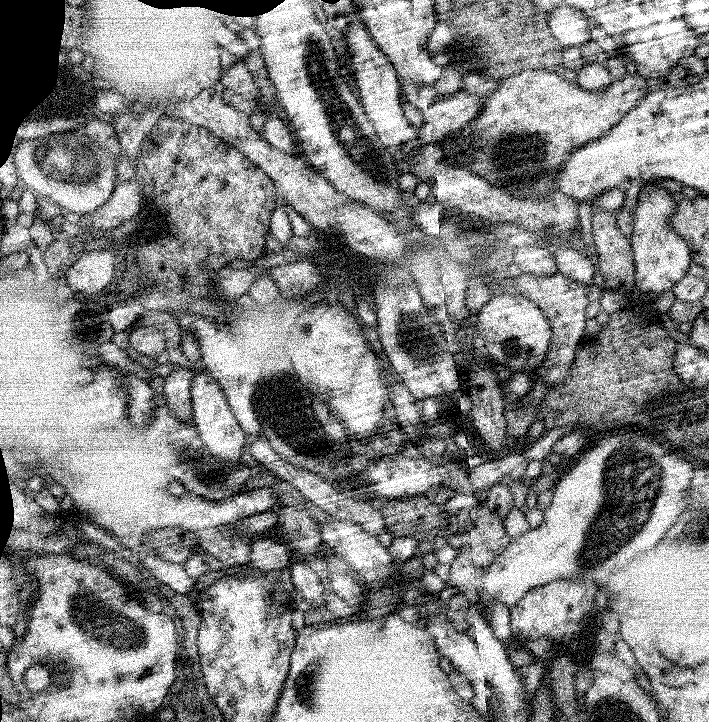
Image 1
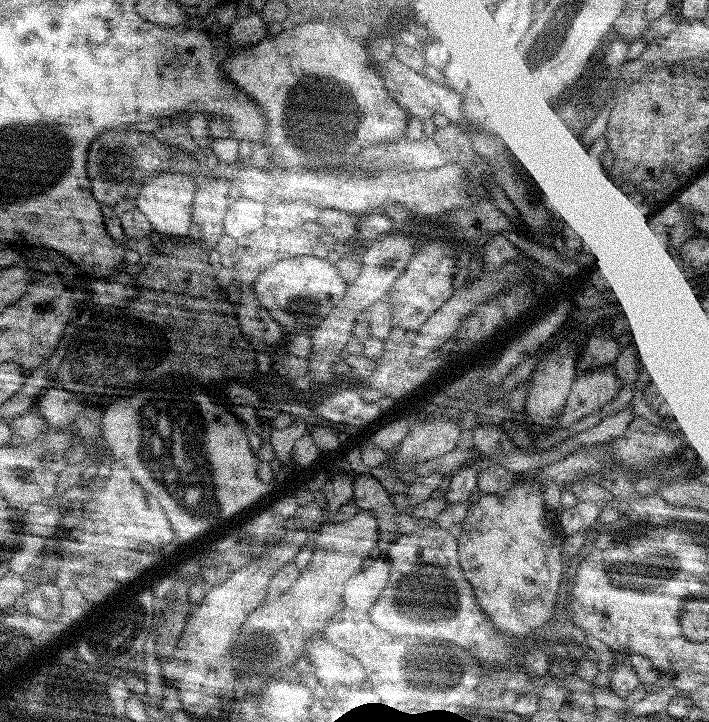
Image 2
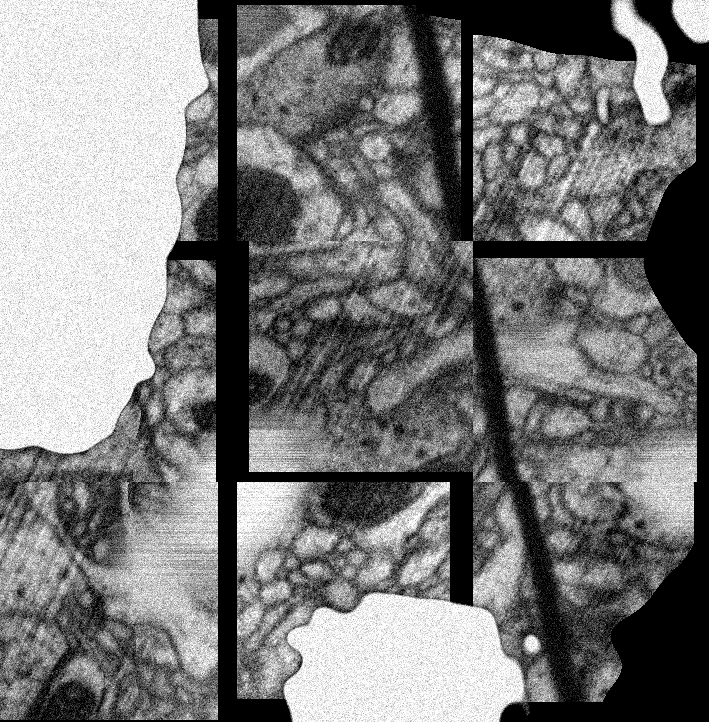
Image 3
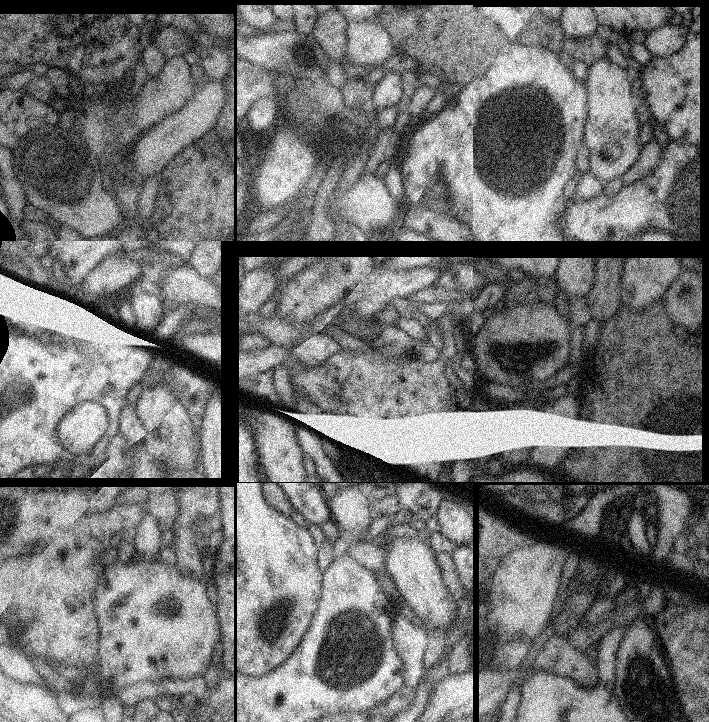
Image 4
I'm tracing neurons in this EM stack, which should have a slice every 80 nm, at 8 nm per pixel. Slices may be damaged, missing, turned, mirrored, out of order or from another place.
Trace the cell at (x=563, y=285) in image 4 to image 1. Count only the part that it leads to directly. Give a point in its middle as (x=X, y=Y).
(x=575, y=265)

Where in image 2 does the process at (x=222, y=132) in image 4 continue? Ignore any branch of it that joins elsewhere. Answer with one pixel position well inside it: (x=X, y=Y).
(x=630, y=24)

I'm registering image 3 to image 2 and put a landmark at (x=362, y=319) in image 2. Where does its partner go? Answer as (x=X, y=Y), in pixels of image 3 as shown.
(x=308, y=395)

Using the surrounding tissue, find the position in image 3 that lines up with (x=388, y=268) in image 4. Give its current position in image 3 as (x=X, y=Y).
(x=403, y=308)

